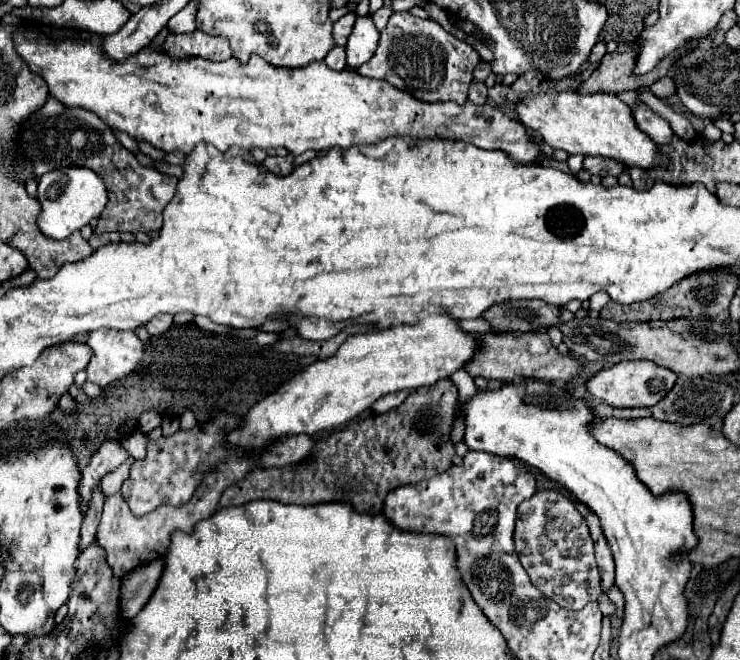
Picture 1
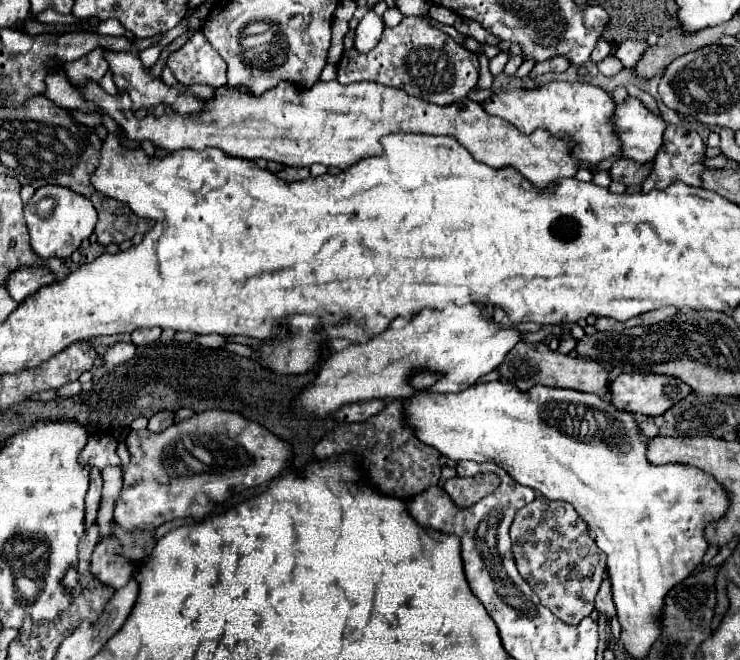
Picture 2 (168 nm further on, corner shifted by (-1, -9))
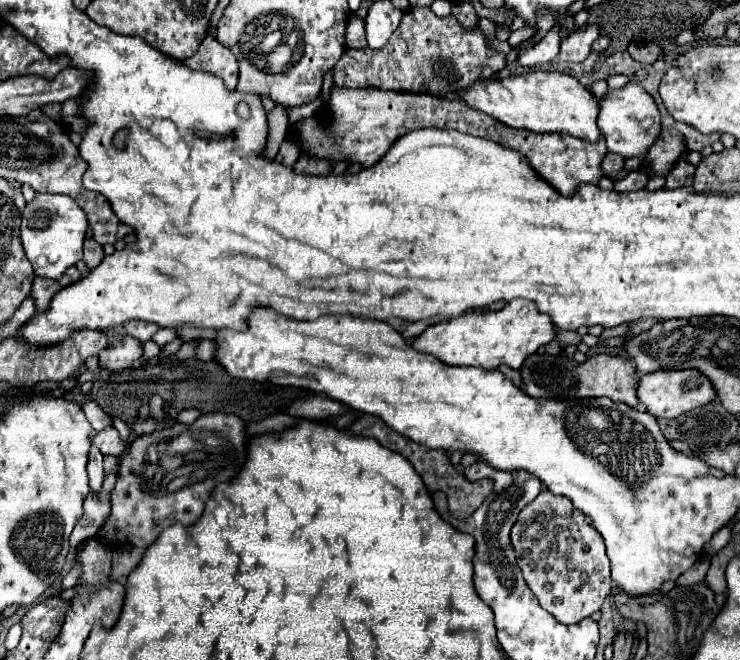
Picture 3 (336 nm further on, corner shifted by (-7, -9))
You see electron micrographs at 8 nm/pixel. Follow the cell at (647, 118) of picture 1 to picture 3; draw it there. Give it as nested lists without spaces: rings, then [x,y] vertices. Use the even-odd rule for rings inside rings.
[[[628,82],[624,88],[610,90],[598,102],[598,128],[606,138],[608,152],[616,152],[624,158],[646,154],[660,134],[660,114],[652,96],[636,82]]]

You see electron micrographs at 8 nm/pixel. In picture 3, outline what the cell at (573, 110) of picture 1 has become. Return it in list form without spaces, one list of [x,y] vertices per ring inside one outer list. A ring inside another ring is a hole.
[[[528,72],[520,76],[508,76],[504,80],[492,78],[472,84],[472,88],[464,88],[464,92],[456,94],[466,100],[470,108],[476,108],[512,128],[524,128],[532,132],[562,132],[588,142],[598,142],[600,138],[600,130],[596,126],[598,100],[588,88],[568,74]]]

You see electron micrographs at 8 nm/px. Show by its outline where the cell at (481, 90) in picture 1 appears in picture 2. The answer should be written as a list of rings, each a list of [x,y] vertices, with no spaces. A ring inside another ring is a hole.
[[[480,56],[480,64],[482,64],[482,70],[480,70],[480,80],[476,84],[476,90],[488,90],[492,86],[492,74],[488,72],[488,58]]]

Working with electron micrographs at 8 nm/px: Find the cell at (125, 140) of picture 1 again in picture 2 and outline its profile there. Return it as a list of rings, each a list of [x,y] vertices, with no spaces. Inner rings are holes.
[[[70,110],[70,114],[76,122],[88,126],[88,128],[94,128],[102,124],[100,115],[97,113],[85,113],[80,110]]]

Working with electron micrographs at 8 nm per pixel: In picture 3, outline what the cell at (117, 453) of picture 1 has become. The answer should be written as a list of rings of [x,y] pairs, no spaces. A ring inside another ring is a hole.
[[[108,426],[104,430],[100,430],[94,438],[92,438],[92,444],[100,448],[102,454],[112,454],[112,456],[120,456],[124,452],[124,444],[120,440],[120,434],[116,428]]]

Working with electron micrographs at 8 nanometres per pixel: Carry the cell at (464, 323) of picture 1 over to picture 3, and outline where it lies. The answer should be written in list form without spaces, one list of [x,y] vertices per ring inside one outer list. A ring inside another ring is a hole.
[[[558,330],[556,339],[562,346],[578,345],[581,342],[581,336],[576,331]]]

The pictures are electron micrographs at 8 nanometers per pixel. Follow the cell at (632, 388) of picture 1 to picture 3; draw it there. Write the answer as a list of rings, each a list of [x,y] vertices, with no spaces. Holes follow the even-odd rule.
[[[694,368],[644,374],[640,378],[640,386],[638,386],[638,400],[656,418],[676,418],[684,412],[690,412],[692,408],[712,402],[714,398],[716,398],[716,390],[712,388],[712,382]]]

